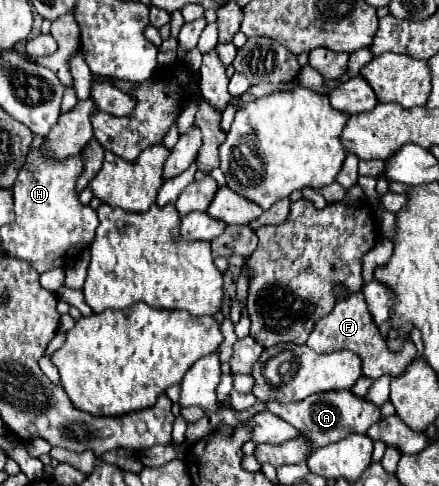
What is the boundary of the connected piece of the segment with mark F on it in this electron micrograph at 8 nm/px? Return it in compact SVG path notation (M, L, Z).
M353 293L341 301L337 301L337 307L323 317L311 331L307 345L315 351L315 353L333 353L333 351L341 351L341 349L349 349L355 355L359 355L361 359L361 369L363 369L363 377L369 379L379 379L383 375L391 375L391 377L399 377L401 373L405 373L407 365L417 357L415 345L411 341L405 343L405 347L397 353L387 349L385 337L379 333L377 325L373 323L369 311L367 311L367 303L363 293Z

